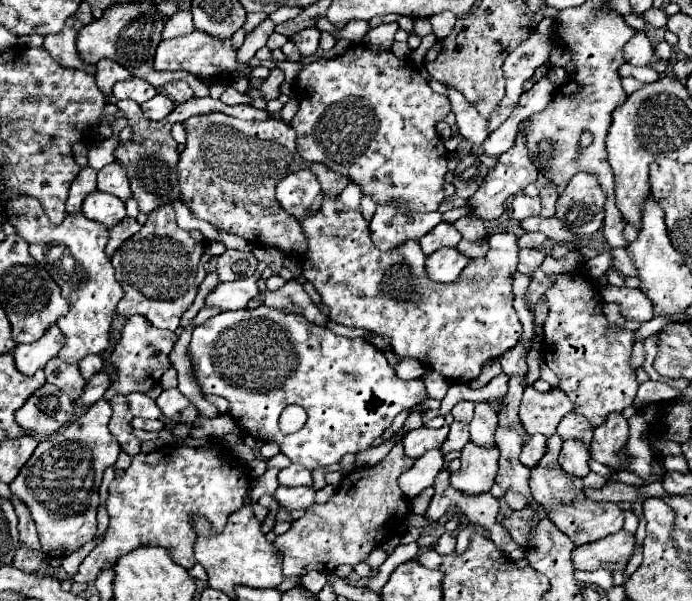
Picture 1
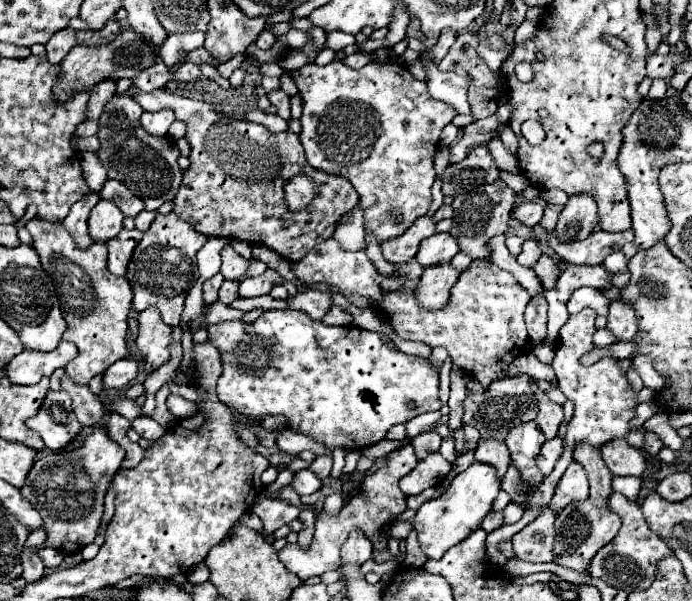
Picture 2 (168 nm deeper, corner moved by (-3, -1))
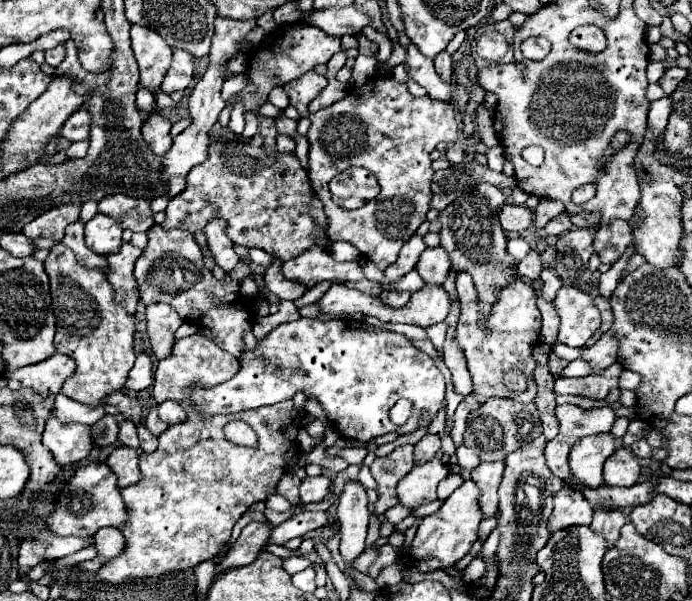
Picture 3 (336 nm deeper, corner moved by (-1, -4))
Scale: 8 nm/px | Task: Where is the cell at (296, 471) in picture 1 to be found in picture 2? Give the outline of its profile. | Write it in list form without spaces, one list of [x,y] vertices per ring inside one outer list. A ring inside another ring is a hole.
[[[304,469],[304,471],[298,471],[290,483],[290,487],[298,493],[298,495],[310,495],[314,491],[318,491],[322,487],[322,481],[310,471],[310,469]]]

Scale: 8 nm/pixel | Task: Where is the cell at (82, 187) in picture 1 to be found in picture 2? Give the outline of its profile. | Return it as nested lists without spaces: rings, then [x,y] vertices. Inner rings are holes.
[[[90,191],[86,197],[82,197],[78,203],[74,203],[70,207],[68,217],[62,221],[64,227],[74,235],[74,241],[78,243],[78,247],[88,247],[92,243],[90,235],[88,235],[88,215],[90,209],[100,201],[100,195],[96,191]]]

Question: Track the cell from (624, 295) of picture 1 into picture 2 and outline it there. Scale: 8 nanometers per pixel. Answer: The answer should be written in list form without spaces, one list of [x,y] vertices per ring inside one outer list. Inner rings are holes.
[[[622,297],[610,301],[608,325],[606,325],[620,341],[630,341],[638,333],[638,317],[634,317],[634,307],[626,303]]]

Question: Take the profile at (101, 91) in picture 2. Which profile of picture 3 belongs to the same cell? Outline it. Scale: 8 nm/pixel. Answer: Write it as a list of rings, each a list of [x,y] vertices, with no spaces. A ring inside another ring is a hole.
[[[86,110],[74,112],[60,130],[60,136],[64,136],[68,142],[88,140],[88,134],[90,134],[90,114]]]

